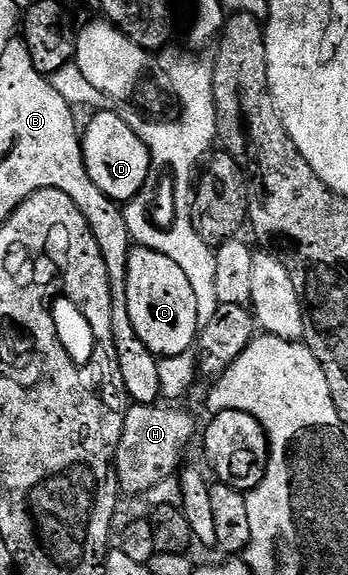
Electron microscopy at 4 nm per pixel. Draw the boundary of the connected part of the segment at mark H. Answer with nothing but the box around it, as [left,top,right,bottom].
[114,403,194,497]

